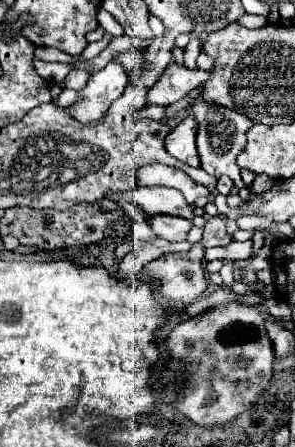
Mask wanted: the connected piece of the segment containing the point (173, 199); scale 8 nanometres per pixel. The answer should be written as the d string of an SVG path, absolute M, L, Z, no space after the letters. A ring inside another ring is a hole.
M137 187L127 193L111 193L109 199L117 201L119 197L125 197L139 205L147 215L177 215L185 219L193 219L193 211L181 191L167 189L167 187Z

